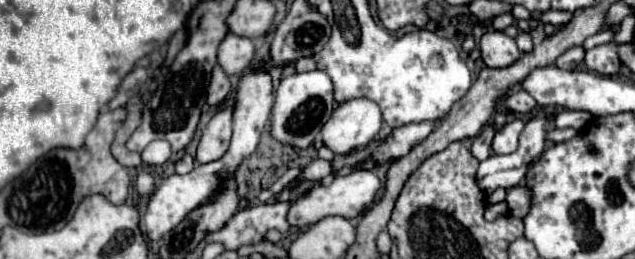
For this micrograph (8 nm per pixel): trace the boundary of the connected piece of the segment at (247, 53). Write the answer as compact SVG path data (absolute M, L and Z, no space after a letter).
M229 32L219 46L219 66L227 74L241 74L253 60L253 44L249 38Z

